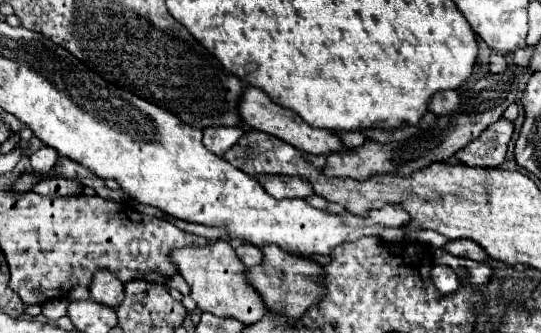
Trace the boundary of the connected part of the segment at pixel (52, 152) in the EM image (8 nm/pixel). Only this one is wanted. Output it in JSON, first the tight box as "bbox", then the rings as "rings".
{"bbox":[29,146,59,173],"rings":[[[43,146],[34,152],[29,159],[33,171],[47,173],[55,165],[59,156],[54,148]]]}

